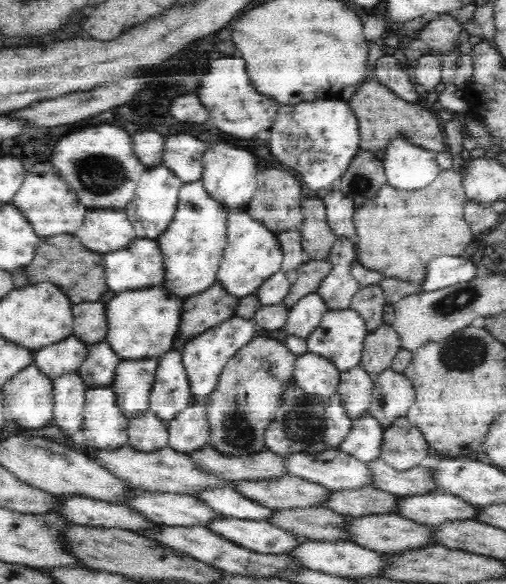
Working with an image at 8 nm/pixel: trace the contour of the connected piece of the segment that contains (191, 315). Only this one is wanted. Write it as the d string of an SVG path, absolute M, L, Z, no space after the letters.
M218 281L206 290L185 297L182 323L174 342L174 349L182 351L187 339L215 327L219 322L234 315L240 298L227 292Z

